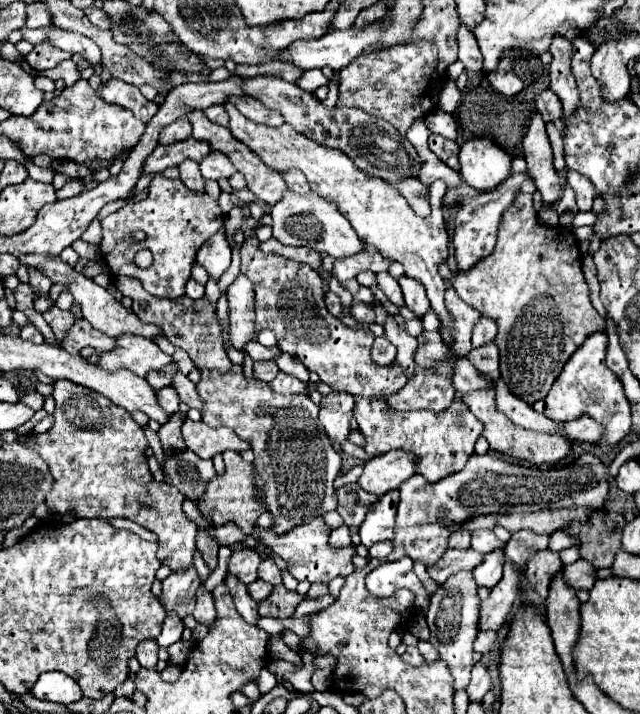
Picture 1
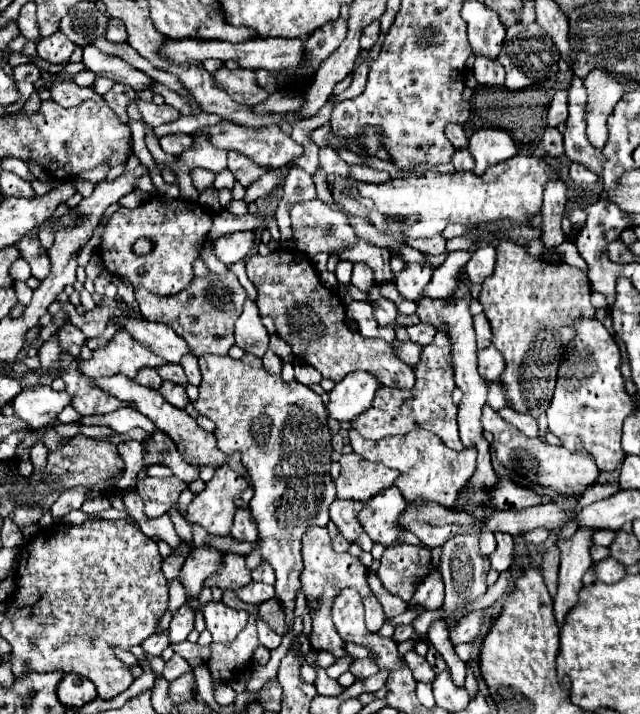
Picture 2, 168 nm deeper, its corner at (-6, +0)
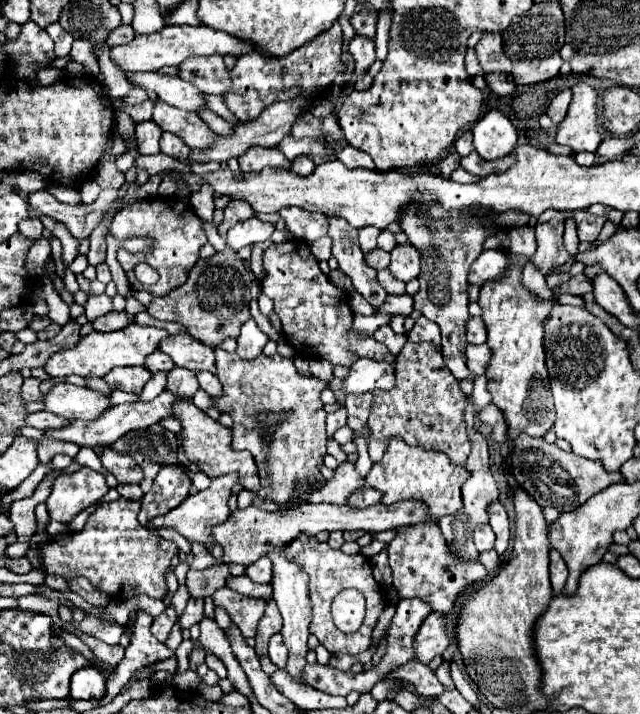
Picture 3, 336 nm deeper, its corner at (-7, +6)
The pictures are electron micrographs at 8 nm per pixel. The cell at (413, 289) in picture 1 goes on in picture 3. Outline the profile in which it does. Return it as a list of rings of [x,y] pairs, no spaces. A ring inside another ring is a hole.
[[[397,244],[391,250],[391,264],[389,264],[391,274],[401,280],[409,282],[419,276],[421,272],[421,258],[419,252],[411,244]]]

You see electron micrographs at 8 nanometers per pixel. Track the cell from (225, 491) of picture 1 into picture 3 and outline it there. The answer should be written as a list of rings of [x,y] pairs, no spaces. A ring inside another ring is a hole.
[[[225,474],[225,476],[219,476],[219,478],[213,478],[211,480],[211,486],[205,488],[205,490],[199,490],[197,494],[193,496],[187,496],[175,510],[171,510],[167,516],[157,516],[155,520],[151,520],[149,524],[145,524],[147,530],[161,530],[161,528],[171,528],[175,530],[177,534],[181,534],[183,538],[187,538],[191,544],[197,542],[201,546],[205,546],[209,550],[209,554],[213,558],[219,558],[223,554],[221,546],[211,546],[211,528],[215,524],[221,524],[227,520],[227,516],[231,514],[229,508],[227,508],[227,500],[231,496],[231,488],[237,484],[237,474]]]

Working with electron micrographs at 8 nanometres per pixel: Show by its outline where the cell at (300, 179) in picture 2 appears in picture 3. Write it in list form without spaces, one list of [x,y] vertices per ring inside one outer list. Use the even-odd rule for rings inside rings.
[[[299,156],[299,158],[293,160],[293,170],[295,170],[299,176],[309,176],[309,174],[313,172],[313,168],[315,168],[315,164],[313,164],[313,160],[307,158],[307,156]]]

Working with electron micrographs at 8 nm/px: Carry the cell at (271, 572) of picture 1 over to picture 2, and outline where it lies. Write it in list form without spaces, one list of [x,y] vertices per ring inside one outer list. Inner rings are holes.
[[[260,562],[260,566],[256,566],[252,570],[252,574],[254,574],[252,580],[256,580],[256,582],[264,582],[264,584],[274,584],[276,582],[274,570],[272,570],[272,566],[268,562]]]

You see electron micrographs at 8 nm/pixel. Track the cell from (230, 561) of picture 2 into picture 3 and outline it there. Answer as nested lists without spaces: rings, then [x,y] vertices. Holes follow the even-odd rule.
[[[217,564],[217,566],[211,566],[211,568],[203,570],[203,572],[189,570],[187,580],[185,580],[189,596],[191,598],[207,598],[207,596],[211,596],[215,590],[225,586],[227,574],[229,574],[227,564]]]

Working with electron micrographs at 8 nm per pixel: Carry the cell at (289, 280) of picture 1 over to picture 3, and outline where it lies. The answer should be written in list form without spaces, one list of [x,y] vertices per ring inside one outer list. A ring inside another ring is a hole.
[[[305,240],[273,244],[263,254],[263,266],[265,276],[261,280],[261,290],[275,302],[283,334],[303,358],[323,358],[341,366],[351,366],[359,358],[395,360],[373,336],[365,336],[353,328],[353,310],[347,292],[333,286],[319,270],[317,258],[311,254]]]

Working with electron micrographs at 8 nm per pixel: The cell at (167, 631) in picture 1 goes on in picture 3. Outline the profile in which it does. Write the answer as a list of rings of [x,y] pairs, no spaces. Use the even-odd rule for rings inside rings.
[[[189,598],[183,616],[179,618],[181,628],[191,628],[203,620],[203,598]]]

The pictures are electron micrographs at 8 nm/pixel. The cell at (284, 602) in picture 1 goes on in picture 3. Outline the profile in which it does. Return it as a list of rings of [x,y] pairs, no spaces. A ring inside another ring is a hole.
[[[269,600],[267,602],[267,608],[265,608],[265,616],[261,618],[259,622],[259,628],[257,628],[257,644],[255,644],[255,652],[259,656],[259,662],[261,662],[261,668],[263,672],[271,674],[275,672],[275,664],[271,664],[269,656],[267,656],[267,646],[269,646],[269,638],[277,632],[281,632],[281,626],[283,626],[283,620],[281,620],[281,614],[277,610],[277,604],[275,600]]]

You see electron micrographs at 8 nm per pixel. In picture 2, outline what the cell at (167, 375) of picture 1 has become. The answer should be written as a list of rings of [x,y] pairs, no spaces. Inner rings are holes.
[[[142,368],[134,380],[136,380],[138,384],[150,386],[150,388],[154,388],[154,390],[158,390],[160,384],[162,384],[162,378],[160,378],[160,374],[158,374],[154,368]]]

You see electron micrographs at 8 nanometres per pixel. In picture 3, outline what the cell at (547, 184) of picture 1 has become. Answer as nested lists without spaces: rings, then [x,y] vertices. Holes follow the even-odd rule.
[[[547,210],[537,220],[537,252],[531,258],[531,264],[545,276],[551,268],[563,266],[571,258],[563,246],[563,222],[565,212],[555,210]]]

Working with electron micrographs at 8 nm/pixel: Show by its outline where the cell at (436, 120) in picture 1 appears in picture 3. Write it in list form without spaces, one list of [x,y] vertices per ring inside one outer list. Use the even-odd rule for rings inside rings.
[[[467,130],[463,132],[457,142],[455,142],[455,150],[459,152],[459,156],[467,156],[469,152],[473,152],[473,134]]]

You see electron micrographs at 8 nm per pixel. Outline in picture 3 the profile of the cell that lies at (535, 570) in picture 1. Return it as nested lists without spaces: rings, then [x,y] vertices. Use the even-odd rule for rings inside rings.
[[[551,550],[551,584],[553,584],[553,592],[559,594],[567,582],[567,566],[561,560],[561,554],[557,550]]]

